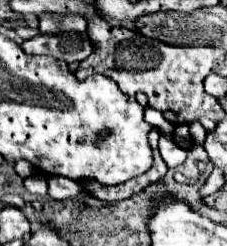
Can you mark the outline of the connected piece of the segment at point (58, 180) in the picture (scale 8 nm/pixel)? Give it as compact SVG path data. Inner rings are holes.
M47 176L48 194L56 200L64 200L64 198L76 198L78 192L84 192L82 186L78 186L78 182L62 176Z

